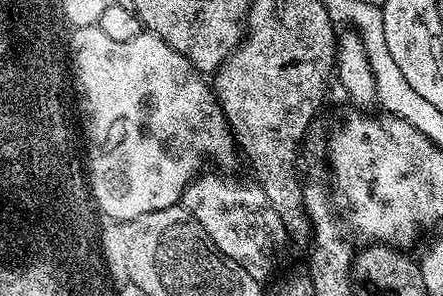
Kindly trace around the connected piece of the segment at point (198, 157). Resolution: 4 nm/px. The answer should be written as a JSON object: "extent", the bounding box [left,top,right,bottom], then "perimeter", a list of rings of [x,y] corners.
{"extent":[75,25,237,217],"perimeter":[[[90,25],[79,32],[75,37],[75,69],[79,69],[79,85],[83,85],[83,93],[87,93],[87,106],[92,111],[101,111],[101,120],[95,124],[95,129],[91,129],[91,146],[87,149],[87,169],[93,181],[90,196],[98,195],[102,201],[104,214],[120,215],[127,217],[134,212],[141,211],[141,207],[154,207],[166,204],[176,204],[183,196],[187,186],[191,184],[201,173],[203,164],[207,157],[216,157],[219,161],[227,161],[234,153],[237,153],[237,142],[231,132],[231,127],[227,123],[227,117],[219,105],[219,100],[214,95],[212,86],[205,82],[204,74],[191,65],[185,55],[181,55],[169,43],[165,43],[158,35],[150,31],[142,31],[135,38],[127,39],[125,42],[117,42],[109,39],[105,31],[98,25]]]}

